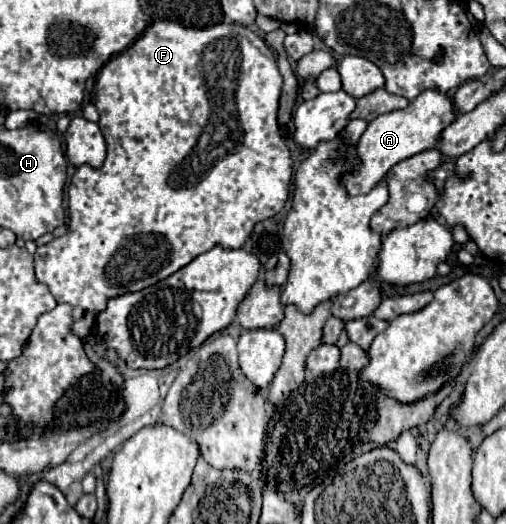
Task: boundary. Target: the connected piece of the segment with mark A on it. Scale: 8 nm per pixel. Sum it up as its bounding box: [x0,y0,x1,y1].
[347,89,459,195]

